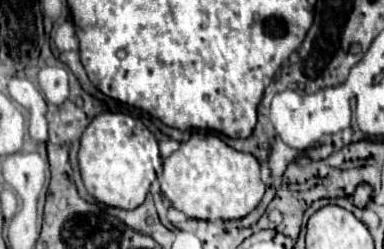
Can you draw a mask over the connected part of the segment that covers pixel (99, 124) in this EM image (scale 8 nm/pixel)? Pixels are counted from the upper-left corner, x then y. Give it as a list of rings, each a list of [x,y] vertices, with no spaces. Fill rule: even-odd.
[[[110,111],[96,115],[86,127],[78,151],[80,173],[88,193],[110,207],[136,209],[142,205],[152,181],[156,179],[148,143],[156,143],[156,139],[140,119]]]

